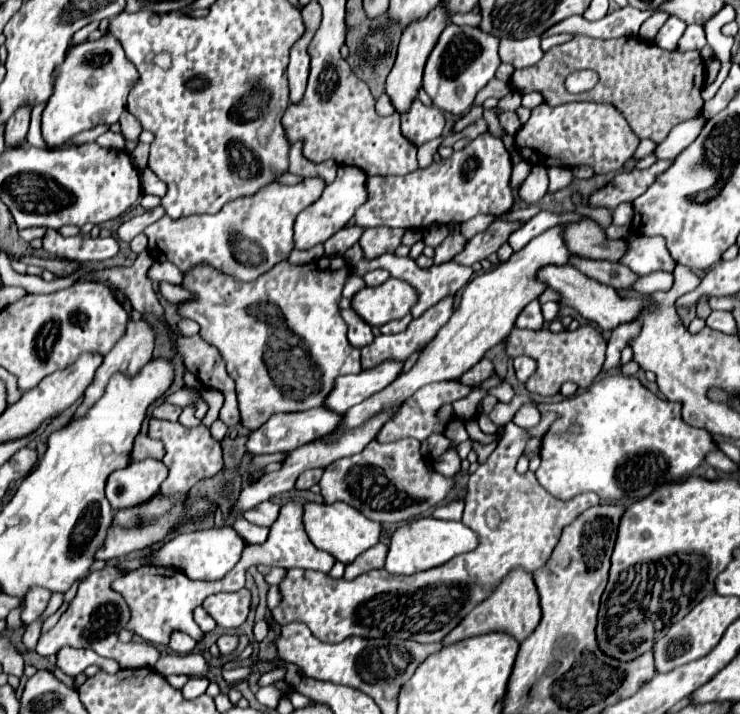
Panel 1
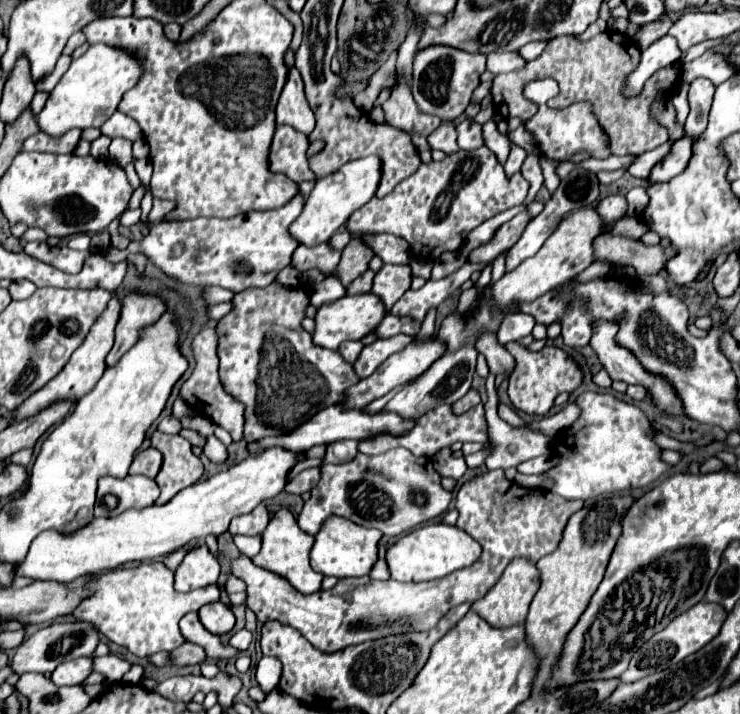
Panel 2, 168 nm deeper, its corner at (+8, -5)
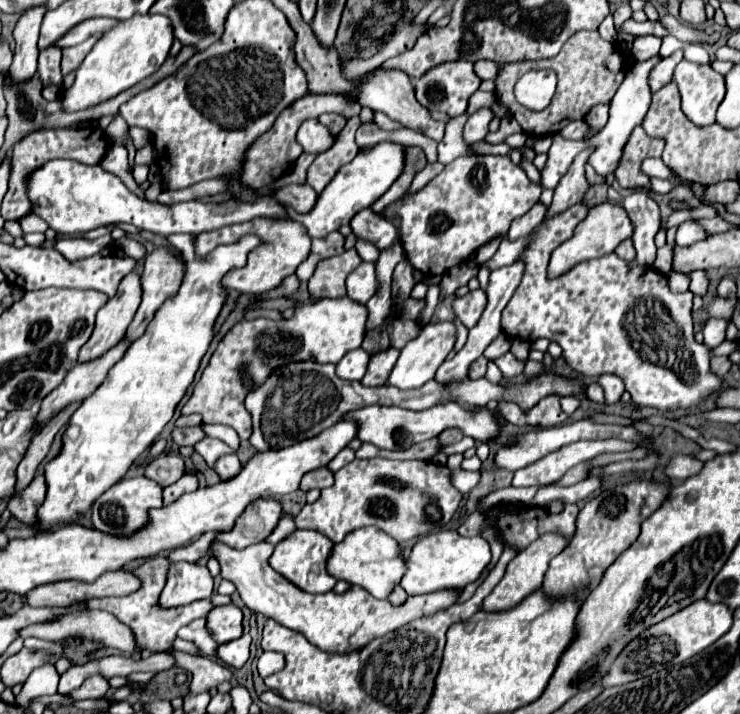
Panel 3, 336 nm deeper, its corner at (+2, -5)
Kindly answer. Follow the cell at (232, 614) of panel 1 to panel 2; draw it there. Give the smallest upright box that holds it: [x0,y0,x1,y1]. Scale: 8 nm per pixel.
[198,602,234,636]

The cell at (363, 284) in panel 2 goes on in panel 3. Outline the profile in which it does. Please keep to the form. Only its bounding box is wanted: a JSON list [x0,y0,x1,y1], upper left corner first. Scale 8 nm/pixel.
[346,262,378,304]

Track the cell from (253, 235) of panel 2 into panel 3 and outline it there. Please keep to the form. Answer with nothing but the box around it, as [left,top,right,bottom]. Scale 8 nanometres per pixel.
[194,216,310,294]

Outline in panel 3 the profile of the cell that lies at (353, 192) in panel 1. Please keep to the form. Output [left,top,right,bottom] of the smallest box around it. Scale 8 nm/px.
[286,142,404,238]

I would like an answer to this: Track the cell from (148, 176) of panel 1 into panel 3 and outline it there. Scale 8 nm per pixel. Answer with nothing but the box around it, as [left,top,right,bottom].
[34,234,260,532]

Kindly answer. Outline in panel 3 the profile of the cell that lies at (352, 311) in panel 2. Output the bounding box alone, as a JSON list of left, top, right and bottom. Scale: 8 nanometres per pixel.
[182,296,368,440]

